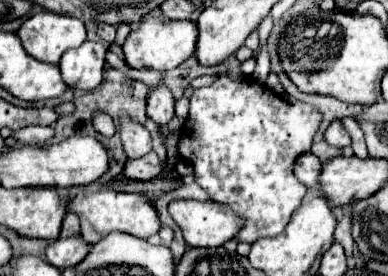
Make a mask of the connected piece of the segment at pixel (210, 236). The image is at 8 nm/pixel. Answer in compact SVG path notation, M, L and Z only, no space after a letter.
M174 200L170 202L168 212L180 226L188 246L222 246L224 242L234 240L240 226L244 226L228 204L216 204L212 200Z

